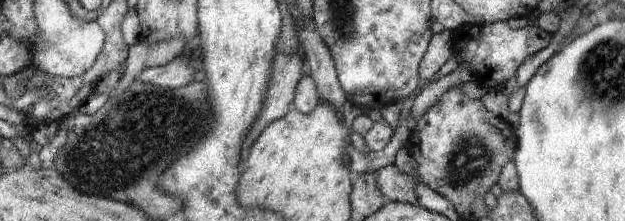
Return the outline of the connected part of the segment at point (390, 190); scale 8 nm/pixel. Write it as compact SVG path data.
M392 164L376 172L376 185L381 194L391 202L417 204L414 191L416 182Z

